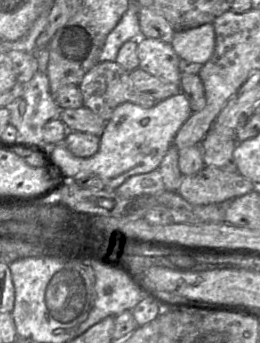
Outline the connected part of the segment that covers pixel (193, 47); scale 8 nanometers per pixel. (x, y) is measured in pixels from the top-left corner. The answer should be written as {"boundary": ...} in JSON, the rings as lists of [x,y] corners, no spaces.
{"boundary":[[[212,23],[177,30],[171,42],[172,48],[181,59],[202,65],[212,57],[215,45],[215,29]]]}

